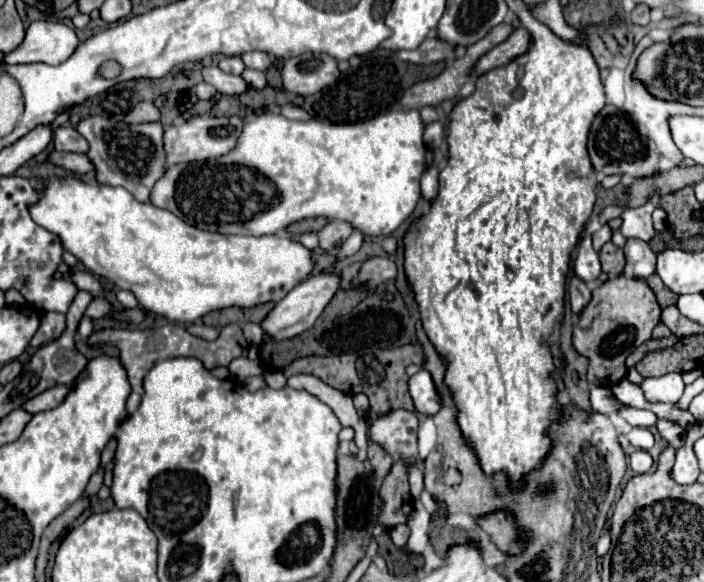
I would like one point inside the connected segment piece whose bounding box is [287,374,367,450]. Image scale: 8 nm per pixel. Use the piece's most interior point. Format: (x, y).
(341, 403)

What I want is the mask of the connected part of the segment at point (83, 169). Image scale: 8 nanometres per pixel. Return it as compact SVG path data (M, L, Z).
M51 152L49 160L73 174L91 174L95 166L87 158L87 154L73 154L73 152Z

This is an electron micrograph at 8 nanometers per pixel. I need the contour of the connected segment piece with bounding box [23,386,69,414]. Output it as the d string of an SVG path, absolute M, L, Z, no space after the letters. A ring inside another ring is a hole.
M69 386L49 388L43 394L27 400L27 404L23 404L23 410L29 412L29 414L37 414L37 412L43 412L43 410L51 410L51 408L59 406L67 394L69 394Z

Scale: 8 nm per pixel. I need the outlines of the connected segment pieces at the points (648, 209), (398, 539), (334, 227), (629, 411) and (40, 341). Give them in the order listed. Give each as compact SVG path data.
M647 202L639 208L627 208L623 212L623 226L621 226L623 236L627 236L627 238L633 236L633 238L641 238L641 240L649 242L655 236L655 230L651 224L653 210L655 210L653 202Z
M400 524L397 525L395 528L392 528L390 531L390 537L392 542L402 548L408 540L409 537L409 527L407 526L407 524Z
M333 220L319 232L319 246L323 250L333 250L333 248L341 246L347 240L347 236L351 236L351 232L353 232L351 224L341 222L341 220Z
M623 406L617 414L633 427L650 427L656 425L657 416L650 410Z
M43 312L41 316L41 324L39 324L39 332L35 332L31 346L39 348L55 338L61 336L61 332L65 330L65 314L59 312Z

